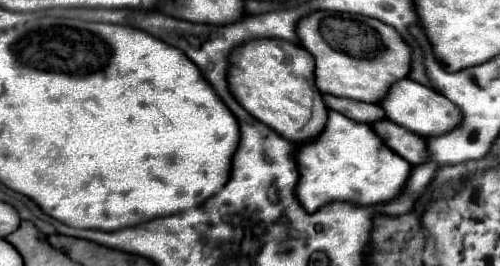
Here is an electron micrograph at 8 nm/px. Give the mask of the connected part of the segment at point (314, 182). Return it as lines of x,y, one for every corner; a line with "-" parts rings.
328,110
328,122
318,140
298,148
296,162
300,170
296,196
306,212
316,212
330,202
350,202
358,206
392,202
404,192
412,168
402,156
390,152
372,128
346,120
346,116
334,110

